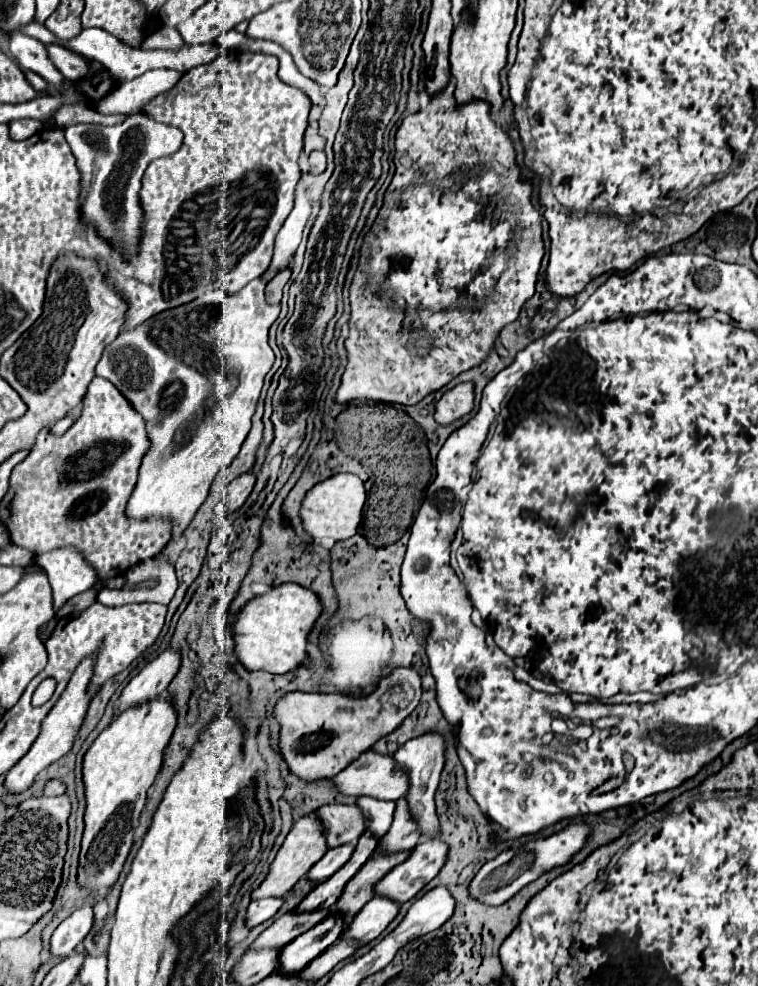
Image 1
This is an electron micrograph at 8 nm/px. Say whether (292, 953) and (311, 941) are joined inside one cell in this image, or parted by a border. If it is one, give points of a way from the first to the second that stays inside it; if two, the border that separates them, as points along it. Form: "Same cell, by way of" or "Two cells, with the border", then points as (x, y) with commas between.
Same cell, by way of (301, 944)

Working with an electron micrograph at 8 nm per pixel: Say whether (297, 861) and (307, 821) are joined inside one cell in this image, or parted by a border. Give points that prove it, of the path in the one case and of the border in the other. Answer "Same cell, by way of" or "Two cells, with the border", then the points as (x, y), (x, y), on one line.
Same cell, by way of (303, 841)

